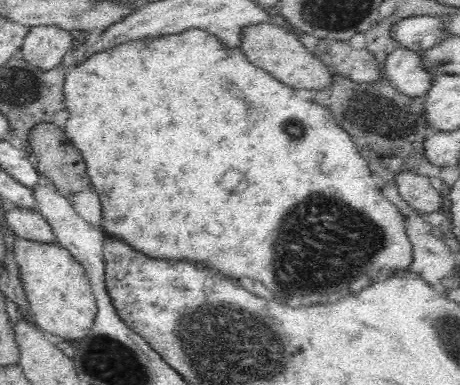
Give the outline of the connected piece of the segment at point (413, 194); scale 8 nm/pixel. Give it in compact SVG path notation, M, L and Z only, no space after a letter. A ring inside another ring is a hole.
M400 171L394 177L400 197L416 212L432 213L442 206L441 190L432 186L429 177L412 171Z

